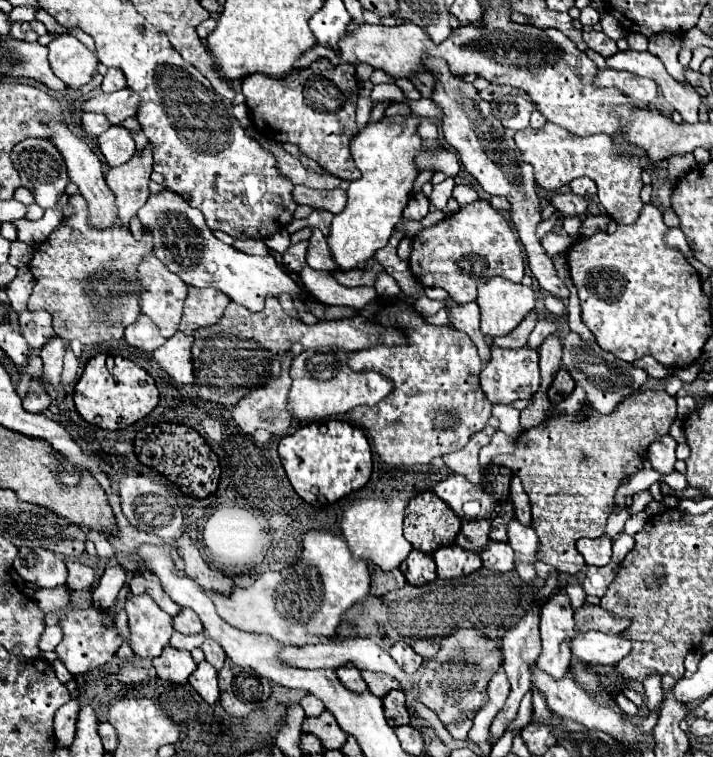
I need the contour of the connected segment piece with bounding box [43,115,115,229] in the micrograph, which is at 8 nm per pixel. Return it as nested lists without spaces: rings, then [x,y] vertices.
[[[43,117],[43,123],[47,123],[47,127],[51,127],[53,135],[49,137],[49,141],[59,149],[59,153],[63,155],[65,159],[65,165],[67,165],[67,173],[69,173],[69,179],[79,187],[81,195],[87,199],[89,203],[89,221],[99,227],[99,229],[105,229],[105,227],[111,227],[115,223],[115,195],[111,193],[111,189],[107,187],[105,179],[103,179],[103,169],[101,169],[101,161],[99,157],[93,153],[93,149],[81,141],[79,137],[75,137],[71,133],[71,129],[67,127],[65,121],[59,121],[59,119],[51,119],[51,117]]]

